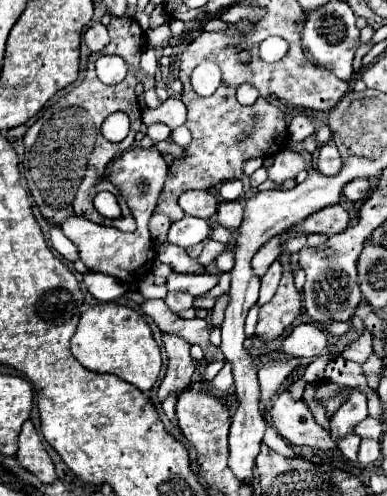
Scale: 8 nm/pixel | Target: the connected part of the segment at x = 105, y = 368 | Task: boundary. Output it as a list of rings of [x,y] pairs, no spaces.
[[[115,302],[97,304],[83,312],[77,332],[71,338],[71,352],[87,370],[97,374],[115,374],[143,392],[149,392],[155,386],[163,362],[159,346],[143,316],[133,308]]]

